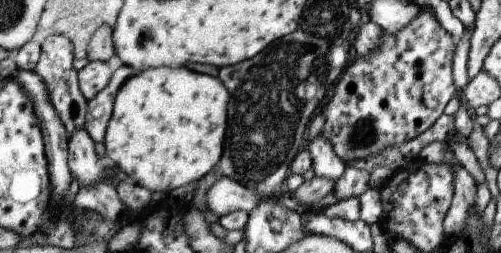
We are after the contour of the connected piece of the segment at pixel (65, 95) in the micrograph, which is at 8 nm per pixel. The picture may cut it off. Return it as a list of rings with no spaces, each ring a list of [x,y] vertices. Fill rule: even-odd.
[[[48,36],[40,45],[39,60],[33,69],[38,74],[38,78],[42,80],[46,92],[48,92],[50,106],[54,108],[54,114],[62,122],[66,136],[70,136],[79,125],[82,125],[82,122],[85,121],[87,108],[87,102],[82,97],[77,84],[77,71],[72,67],[73,54],[73,46],[70,40],[67,40],[64,36]]]

